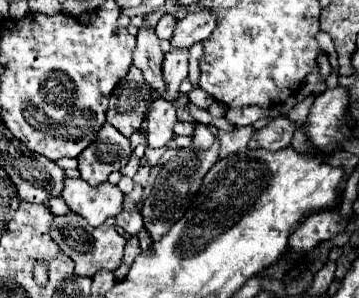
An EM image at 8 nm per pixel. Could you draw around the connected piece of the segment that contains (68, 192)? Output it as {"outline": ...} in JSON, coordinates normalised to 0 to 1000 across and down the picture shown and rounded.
{"outline":[[[181,601],[175,668],[192,688],[198,708],[242,735],[248,755],[276,762],[292,748],[292,735],[331,721],[343,708],[343,668],[348,654],[331,641],[326,621],[281,614],[270,628],[253,628],[231,601]]]}

